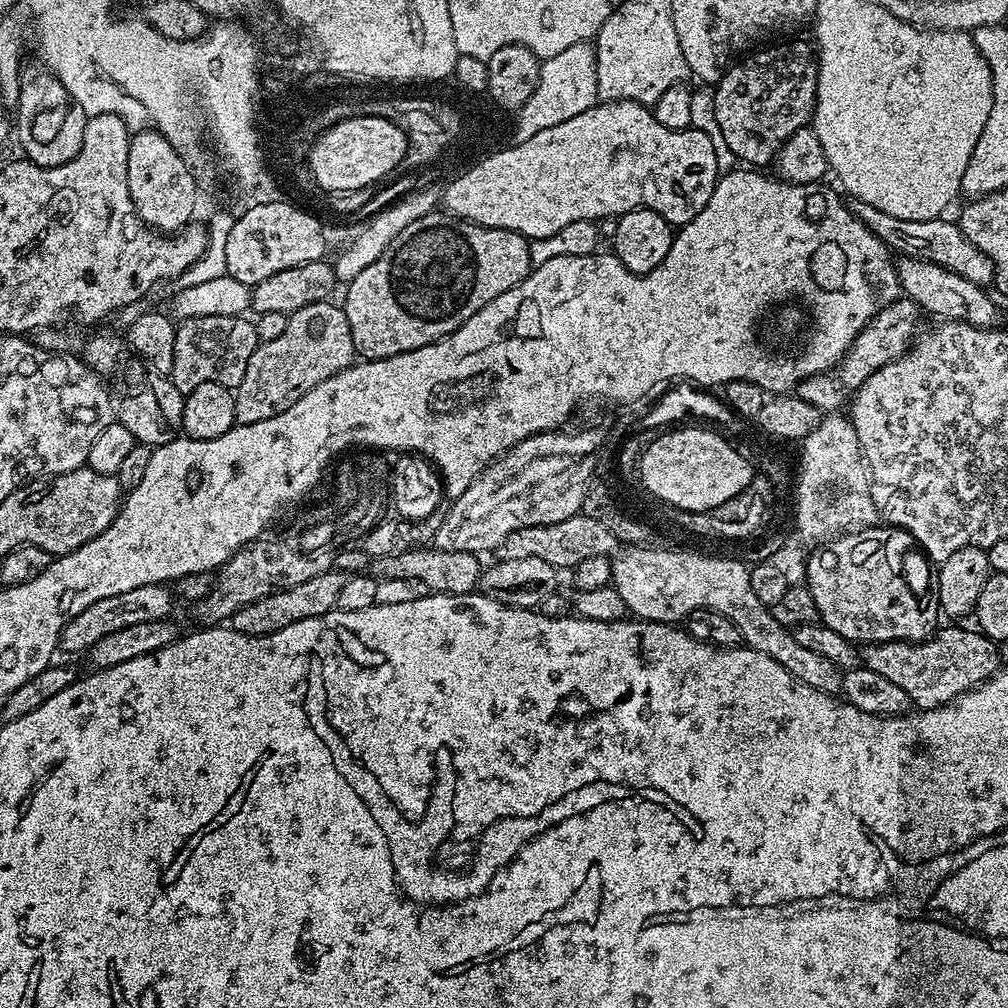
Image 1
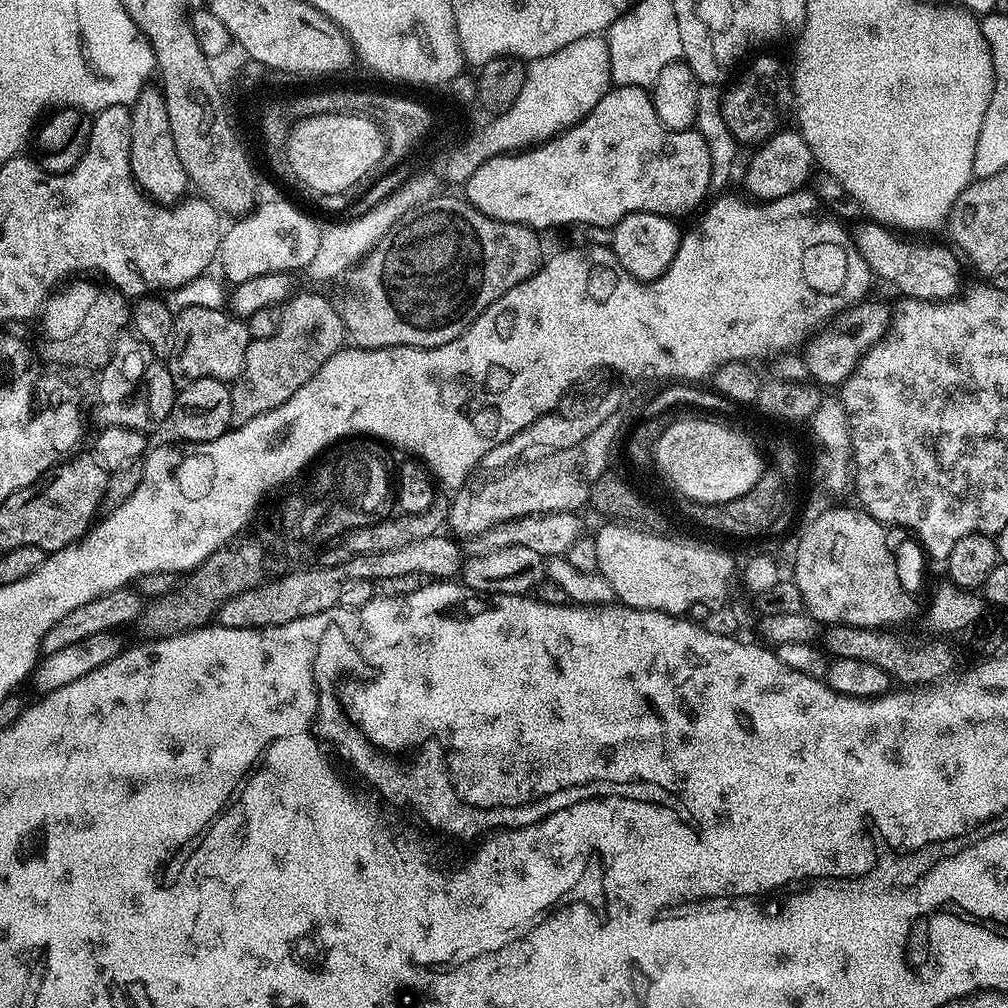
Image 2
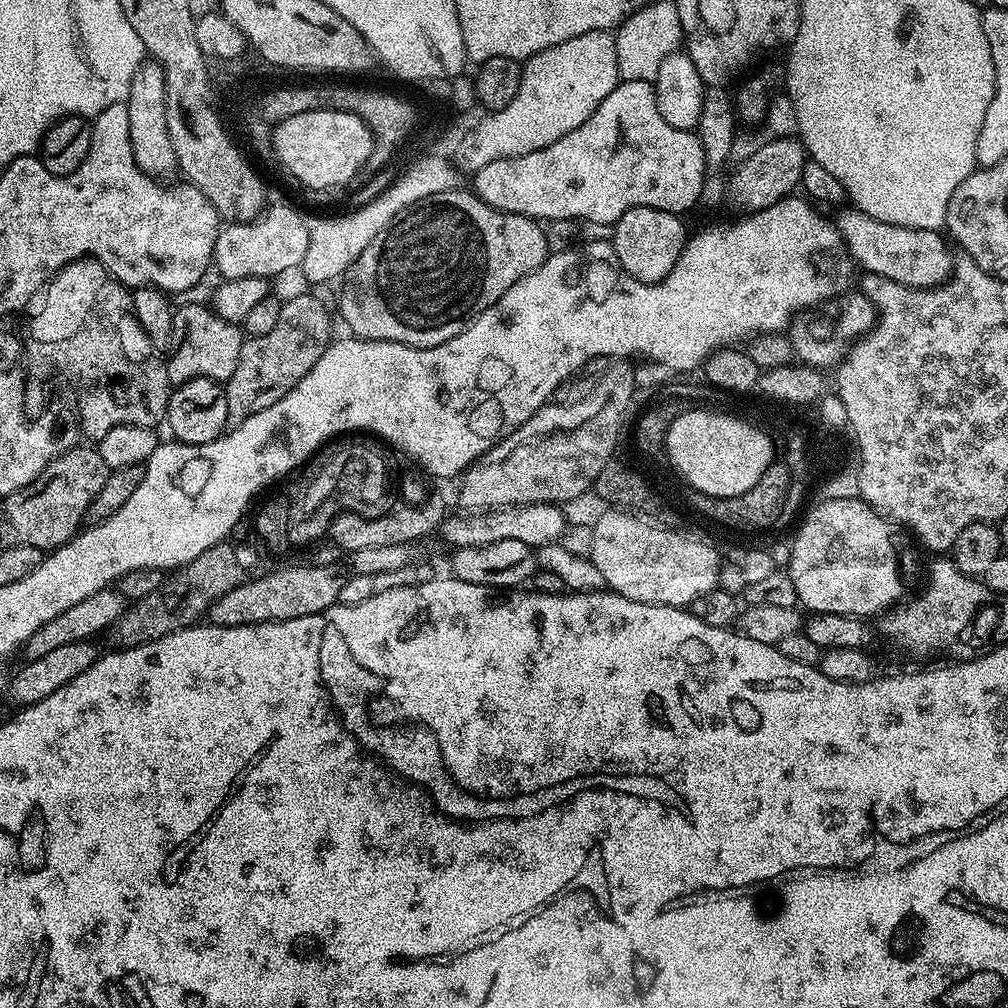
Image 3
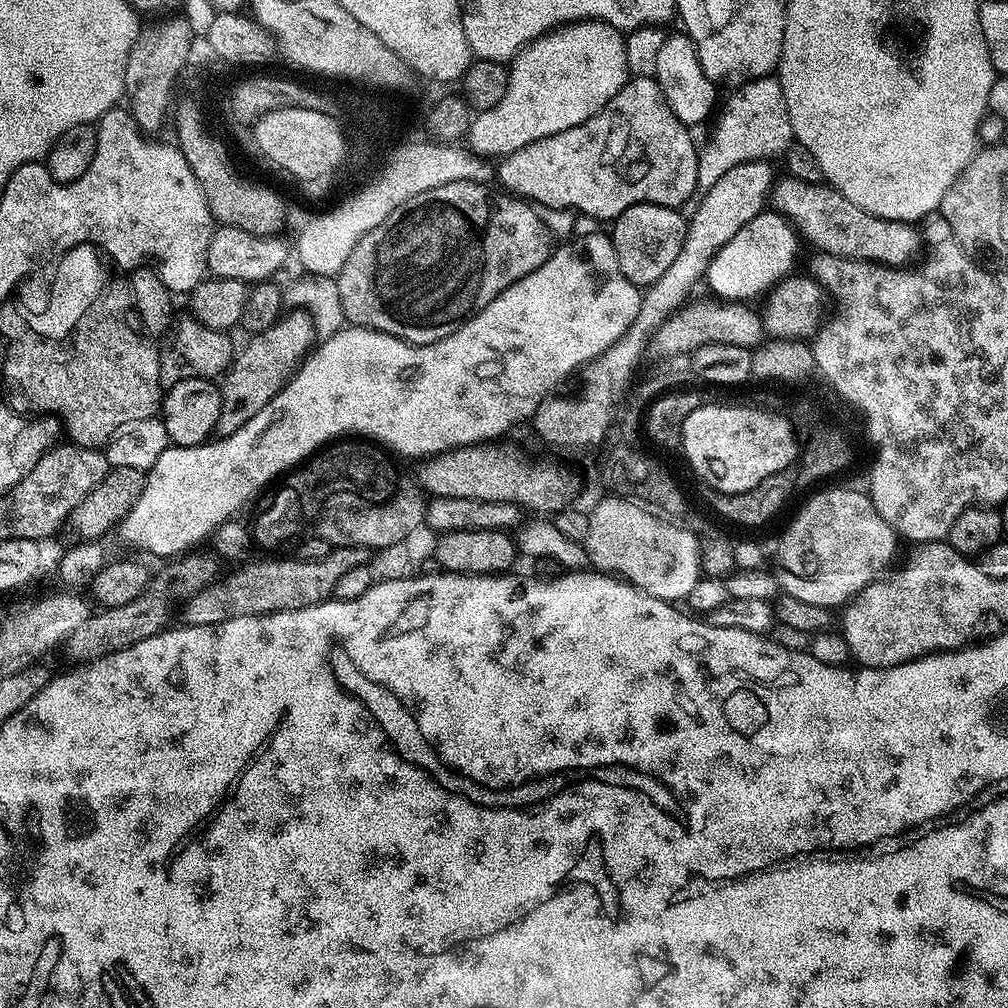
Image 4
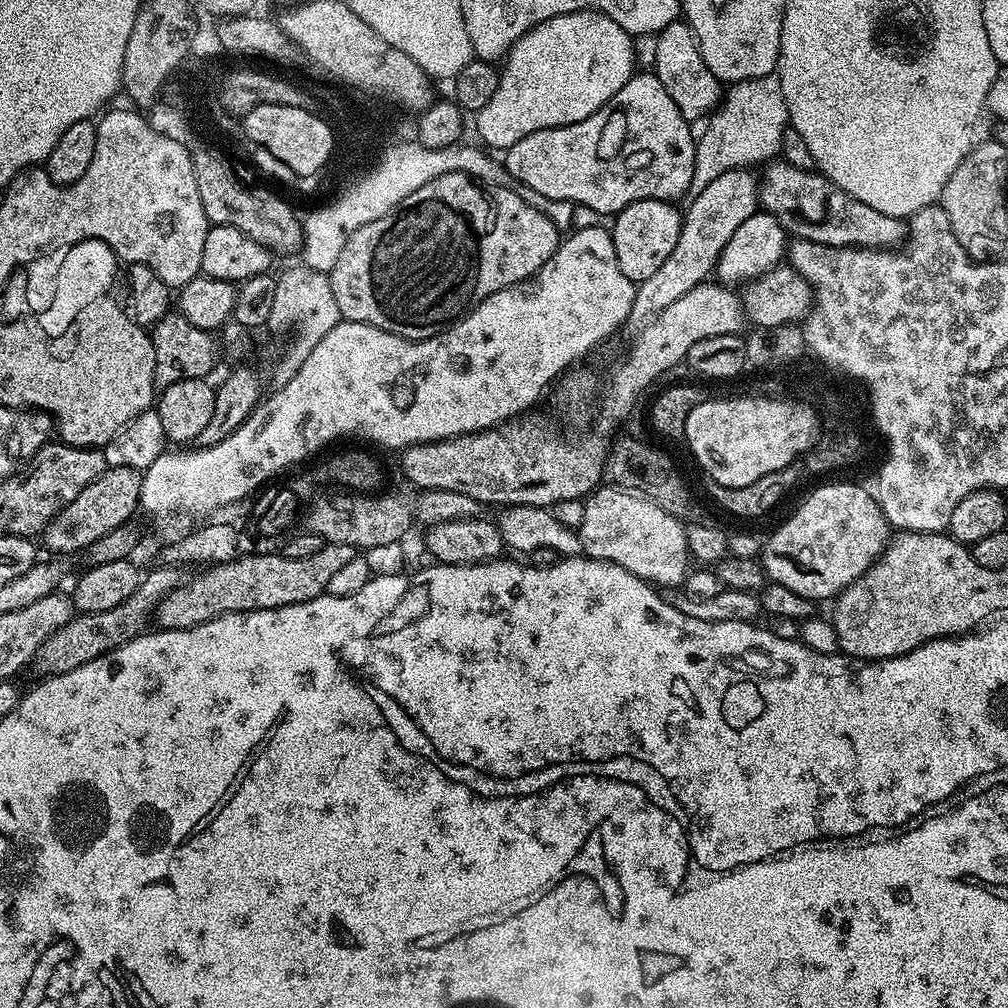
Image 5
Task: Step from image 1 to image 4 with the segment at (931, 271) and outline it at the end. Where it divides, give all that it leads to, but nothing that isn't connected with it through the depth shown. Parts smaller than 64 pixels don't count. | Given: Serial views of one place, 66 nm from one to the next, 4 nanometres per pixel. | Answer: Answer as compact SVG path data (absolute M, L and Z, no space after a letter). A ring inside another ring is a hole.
M785 175L773 187L770 204L775 211L795 221L801 229L804 227L816 239L823 253L842 260L869 260L871 264L884 264L887 268L903 268L911 265L909 263L919 254L920 248L922 252L919 227L902 220L878 218L862 210L862 206L854 206L850 198L824 182L811 184Z

